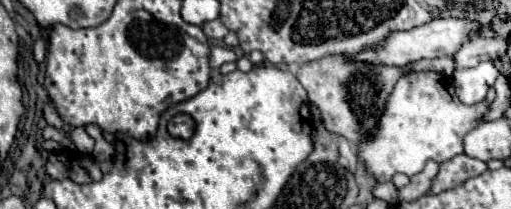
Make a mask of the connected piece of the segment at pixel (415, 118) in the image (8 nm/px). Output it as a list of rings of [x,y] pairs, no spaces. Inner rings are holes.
[[[409,73],[395,85],[373,137],[359,143],[359,157],[365,161],[367,171],[379,181],[391,181],[395,173],[405,173],[409,177],[417,175],[427,159],[443,163],[463,153],[463,137],[483,123],[487,113],[487,101],[477,105],[461,103],[451,79],[443,73]]]

